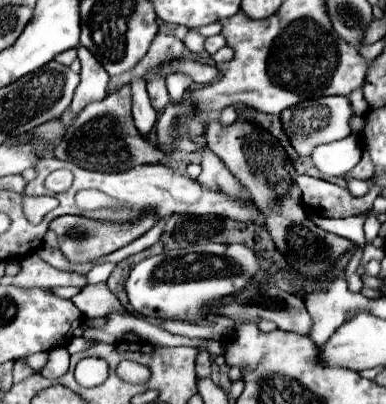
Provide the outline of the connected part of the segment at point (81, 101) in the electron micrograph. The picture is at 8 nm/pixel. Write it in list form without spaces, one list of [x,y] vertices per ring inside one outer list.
[[[79,46],[79,60],[81,60],[81,82],[75,90],[71,108],[61,118],[65,124],[69,124],[89,102],[103,100],[107,84],[109,84],[107,70],[85,46]]]

